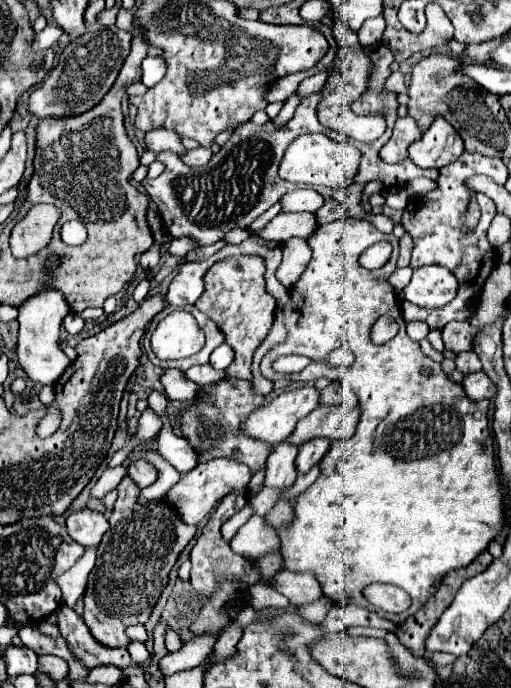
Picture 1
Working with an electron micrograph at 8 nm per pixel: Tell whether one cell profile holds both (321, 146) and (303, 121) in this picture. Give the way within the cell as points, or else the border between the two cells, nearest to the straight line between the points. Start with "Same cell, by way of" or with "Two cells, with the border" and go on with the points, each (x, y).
Two cells, with the border (282, 160), (287, 147), (302, 134), (322, 133), (336, 142), (346, 142), (348, 140)

